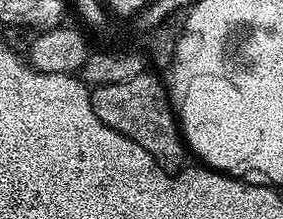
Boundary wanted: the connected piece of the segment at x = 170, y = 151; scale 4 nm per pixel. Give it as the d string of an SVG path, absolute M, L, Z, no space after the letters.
M144 74L137 78L129 78L129 82L100 84L92 91L91 101L97 118L101 118L105 126L117 130L125 138L149 150L156 164L162 164L168 170L179 170L184 167L183 133L164 81L162 84L157 77Z

